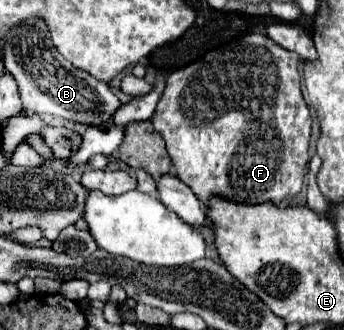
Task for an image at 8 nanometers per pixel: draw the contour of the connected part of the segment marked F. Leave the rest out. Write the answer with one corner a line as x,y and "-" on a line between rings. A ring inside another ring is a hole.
251,32
251,34
245,34
243,38
223,46
223,48
217,48
217,50
211,50
207,52
201,60
185,66
185,68
179,68
175,70
173,74
167,76
167,86
165,86
165,92
155,108
155,114
151,116
151,122
153,122
153,128
163,136
167,148
169,148
169,158
171,158
171,164
175,166
175,174
181,182
185,182
193,192
195,196
205,204
207,198
211,194
221,194
229,200
235,200
235,202
247,202
247,204
255,204
255,202
283,202
285,198
293,198
301,192
303,188
303,176
305,176
305,168
307,168
307,162
309,162
309,154
307,154
307,148
309,148
309,136
311,136
311,114
309,114
309,108
307,104
303,102
303,96
301,96
301,86
299,86
299,56
295,52
287,52
285,48
281,48
279,44
275,44
269,36
265,34
259,34
259,32

